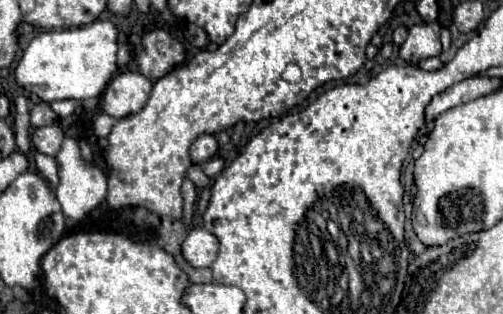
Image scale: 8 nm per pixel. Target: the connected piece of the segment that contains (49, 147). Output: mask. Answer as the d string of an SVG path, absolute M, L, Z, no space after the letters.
M58 124L34 128L34 132L32 132L34 148L42 154L48 154L48 156L56 156L60 152L62 140L64 140L64 132Z

